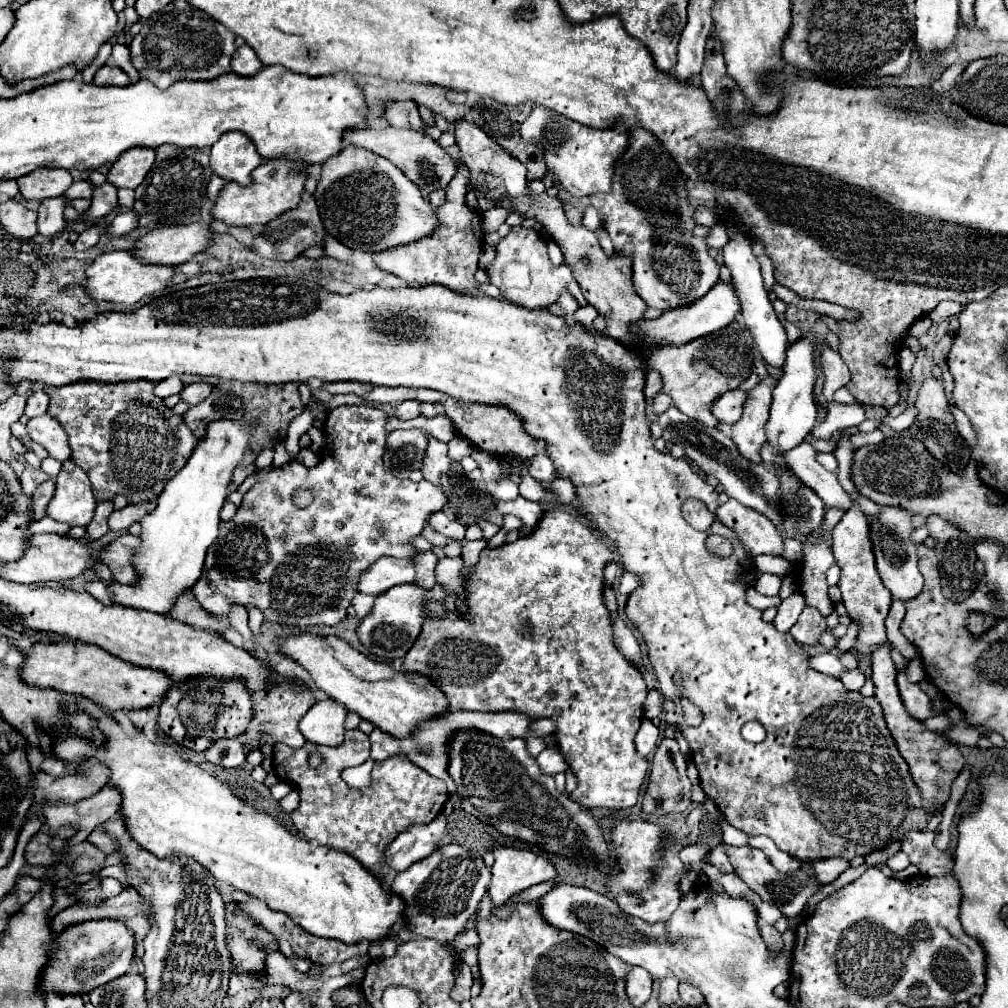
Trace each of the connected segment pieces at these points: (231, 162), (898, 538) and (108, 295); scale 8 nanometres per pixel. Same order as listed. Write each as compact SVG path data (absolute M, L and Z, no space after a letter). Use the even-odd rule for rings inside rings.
M225 132L211 146L211 170L227 180L241 186L251 184L251 172L263 162L253 142L241 132Z
M891 506L881 508L879 516L867 518L869 520L869 538L873 542L873 554L877 572L883 580L883 584L889 588L893 598L897 600L911 600L915 598L923 588L923 576L919 572L919 556L917 556L917 544L911 540L911 514L907 510L895 510ZM897 520L897 522L891 522Z
M107 252L97 256L95 262L87 268L85 290L95 300L107 300L107 302L131 306L131 304L137 304L141 298L167 288L173 274L175 274L173 266L139 262L131 252Z

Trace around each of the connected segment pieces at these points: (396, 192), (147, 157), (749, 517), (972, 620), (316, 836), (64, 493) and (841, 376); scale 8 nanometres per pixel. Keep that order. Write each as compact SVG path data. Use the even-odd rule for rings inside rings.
M345 146L339 154L325 160L313 196L325 230L353 250L371 254L391 250L427 238L439 226L439 218L421 190L395 164L365 148Z
M131 148L111 166L107 180L115 188L137 188L155 164L153 148Z
M729 498L723 506L719 506L713 518L733 528L751 556L759 554L779 556L783 552L783 538L771 524L771 520L763 518L759 512L739 504L733 498Z
M971 614L967 620L967 628L973 634L983 634L991 626L991 622L993 622L991 614Z
M347 730L345 742L341 746L329 748L307 742L303 748L293 750L283 744L275 744L273 748L273 768L275 776L299 790L301 802L297 810L291 814L295 828L303 840L323 844L335 850L343 850L357 858L371 874L379 880L385 880L387 872L387 846L397 838L401 830L411 826L413 822L427 824L435 820L447 798L447 786L443 780L433 778L423 768L415 766L409 758L391 756L381 762L375 762L371 772L371 786L365 790L353 790L341 780L341 770L347 766L357 766L369 760L371 744L369 736L361 730ZM311 752L319 752L325 762L319 768L309 768L307 756Z
M65 460L55 484L57 490L47 506L47 516L69 526L87 526L97 506L87 474L71 460Z
M825 348L821 354L821 364L823 364L823 372L825 372L825 386L823 386L823 394L827 398L827 402L835 402L833 394L847 386L847 380L851 380L849 376L849 368L847 364L841 360L841 356L837 352L833 352L831 348Z

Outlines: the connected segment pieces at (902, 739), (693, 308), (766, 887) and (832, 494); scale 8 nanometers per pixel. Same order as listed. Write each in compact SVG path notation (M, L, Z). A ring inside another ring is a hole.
M883 642L883 646L879 646L871 652L871 678L875 682L875 698L879 700L879 704L883 708L887 728L889 728L891 736L895 738L901 756L909 764L909 772L911 772L917 788L921 790L923 806L927 812L933 812L935 806L943 806L943 802L949 798L951 784L965 764L961 758L961 752L959 752L957 744L945 740L943 734L929 732L923 726L923 722L919 722L907 714L907 710L899 698L897 686L895 686L895 664L889 656L889 642ZM945 742L947 742L947 750L945 750Z
M719 280L703 298L695 300L693 304L667 310L657 320L641 320L637 324L637 328L639 328L637 332L643 334L651 344L659 344L659 342L661 344L685 344L689 340L695 340L699 336L707 336L711 332L717 332L719 328L729 326L737 314L741 314L741 302L739 302L739 296L737 296L733 282Z
M723 844L723 848L725 848L727 856L729 856L729 862L737 870L739 878L745 880L749 884L749 888L753 888L761 896L761 900L775 904L787 918L799 916L803 912L803 908L807 906L809 898L815 896L821 890L821 886L823 886L813 872L805 872L803 868L801 870L793 870L791 874L783 874L783 872L775 870L771 860L761 850L747 848L747 846L731 848L731 846L725 846L725 844Z
M801 442L799 446L777 454L773 450L773 446L763 444L761 446L761 458L763 464L773 466L773 464L785 464L785 468L799 478L799 482L803 482L807 488L815 490L815 494L825 502L827 508L831 506L839 506L843 510L847 510L851 506L849 496L843 492L843 488L837 482L837 476L829 470L825 470L819 462L817 462L817 450L807 444Z

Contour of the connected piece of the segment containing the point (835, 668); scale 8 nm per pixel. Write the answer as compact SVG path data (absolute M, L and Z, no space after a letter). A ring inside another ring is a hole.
M831 652L817 654L817 656L813 656L809 662L811 662L811 668L813 668L813 670L823 672L823 674L833 676L833 678L841 678L843 672L847 670L847 668L841 664L841 660L839 660L835 654L831 654Z

